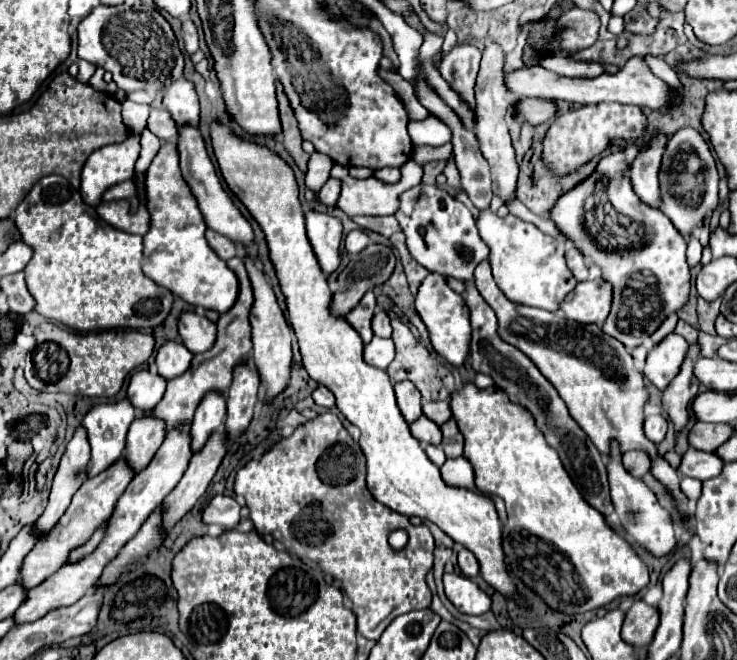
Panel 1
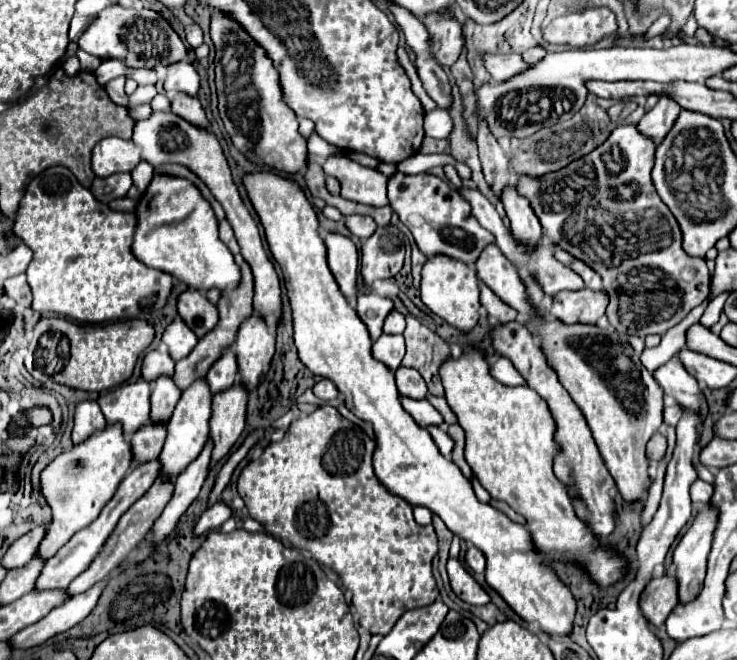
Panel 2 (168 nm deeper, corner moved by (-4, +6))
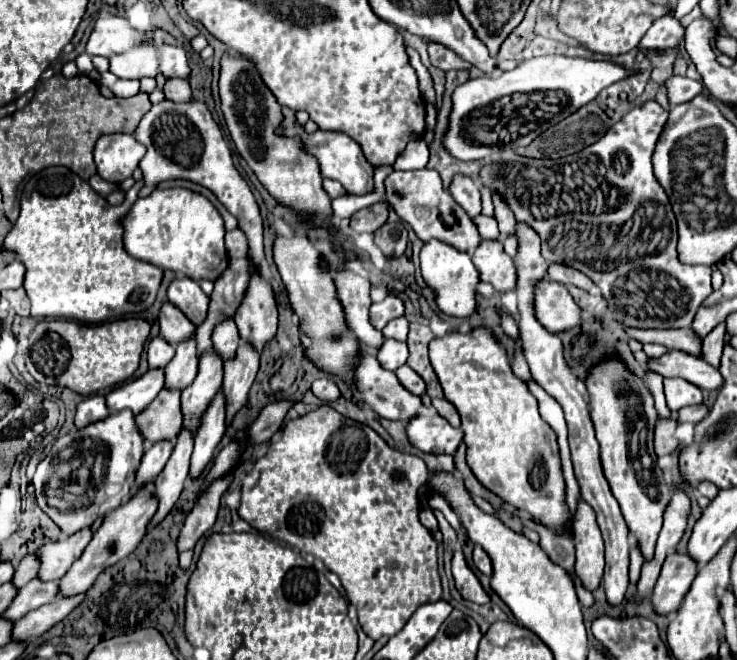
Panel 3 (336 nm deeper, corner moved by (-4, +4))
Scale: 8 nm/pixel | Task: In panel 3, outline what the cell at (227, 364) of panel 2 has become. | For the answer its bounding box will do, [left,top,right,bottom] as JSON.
[213,319,241,361]

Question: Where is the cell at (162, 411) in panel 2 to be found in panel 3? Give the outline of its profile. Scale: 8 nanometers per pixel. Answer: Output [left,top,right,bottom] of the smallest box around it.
[165,339,197,391]

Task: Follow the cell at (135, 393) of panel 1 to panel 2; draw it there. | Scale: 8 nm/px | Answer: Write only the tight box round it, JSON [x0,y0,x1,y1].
[141,351,175,381]

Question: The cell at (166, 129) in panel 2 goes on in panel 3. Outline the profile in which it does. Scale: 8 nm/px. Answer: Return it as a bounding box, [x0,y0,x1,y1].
[135,99,263,273]

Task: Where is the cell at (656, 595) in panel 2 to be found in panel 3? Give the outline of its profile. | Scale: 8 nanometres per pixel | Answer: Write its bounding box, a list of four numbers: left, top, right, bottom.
[651,553,697,615]

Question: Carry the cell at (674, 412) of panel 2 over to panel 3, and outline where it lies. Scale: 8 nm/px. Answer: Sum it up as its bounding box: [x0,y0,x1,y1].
[677,405,709,423]

